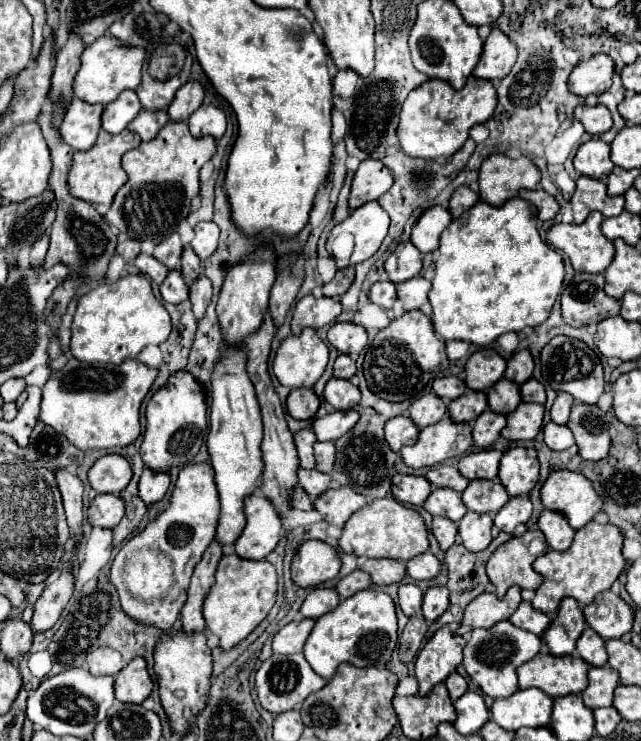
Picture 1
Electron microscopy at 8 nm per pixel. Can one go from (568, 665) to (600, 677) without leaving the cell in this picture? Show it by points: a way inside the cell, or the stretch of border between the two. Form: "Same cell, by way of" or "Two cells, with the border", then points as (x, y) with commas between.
Two cells, with the border (581, 693), (587, 688), (588, 685), (587, 673), (589, 670), (589, 665)

